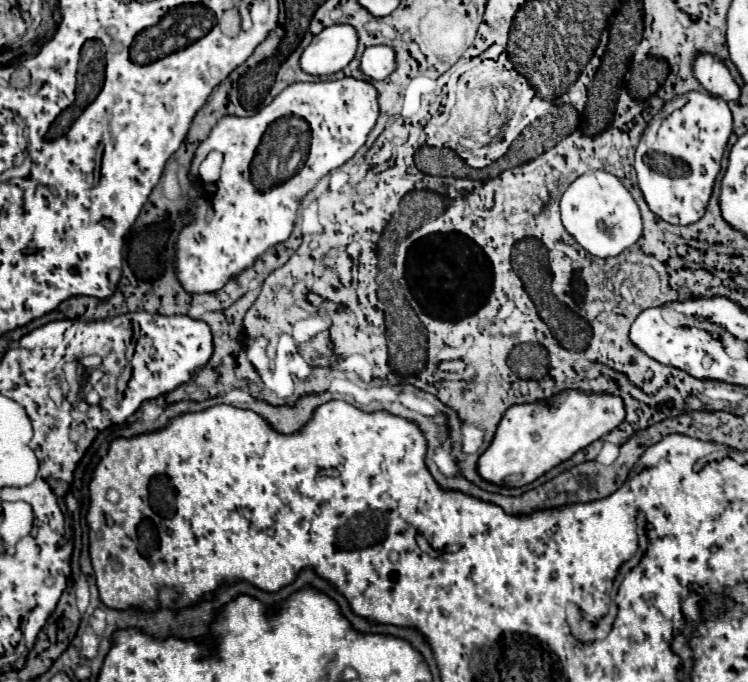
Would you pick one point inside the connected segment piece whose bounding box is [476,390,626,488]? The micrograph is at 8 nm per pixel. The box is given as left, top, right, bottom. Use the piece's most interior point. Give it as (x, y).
(531, 439)

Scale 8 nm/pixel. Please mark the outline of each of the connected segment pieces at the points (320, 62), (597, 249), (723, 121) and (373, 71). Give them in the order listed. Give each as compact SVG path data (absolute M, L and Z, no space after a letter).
M336 24L316 34L300 56L300 68L310 76L340 72L356 54L358 36L352 26Z
M596 170L580 176L570 188L564 192L560 200L562 224L566 232L592 256L612 258L630 248L642 236L642 216L640 208L622 184L620 178Z
M686 92L664 104L646 126L634 160L638 188L656 216L682 226L694 224L704 216L730 134L732 112L718 96Z
M370 46L360 58L360 72L372 82L380 82L396 68L394 50L390 46Z

